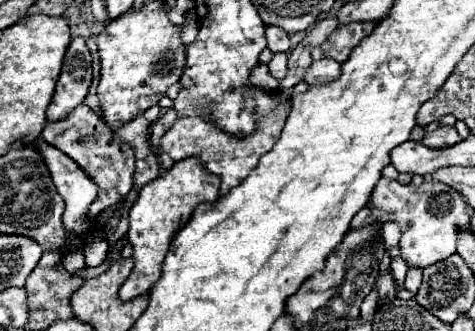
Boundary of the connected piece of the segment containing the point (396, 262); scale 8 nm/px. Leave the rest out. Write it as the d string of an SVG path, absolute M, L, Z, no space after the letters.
M395 257L391 261L391 273L397 281L397 289L403 289L403 279L405 279L405 273L407 273L407 263L401 261L401 257Z

